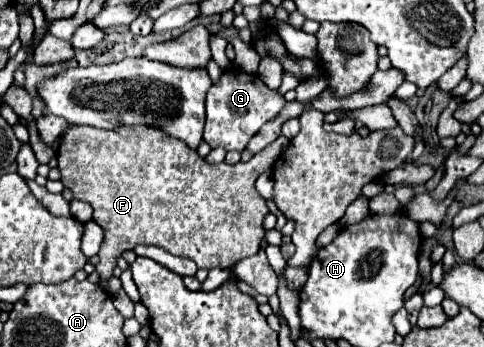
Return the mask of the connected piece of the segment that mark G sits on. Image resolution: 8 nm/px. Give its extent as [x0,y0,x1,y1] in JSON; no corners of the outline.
[204,70,286,152]

